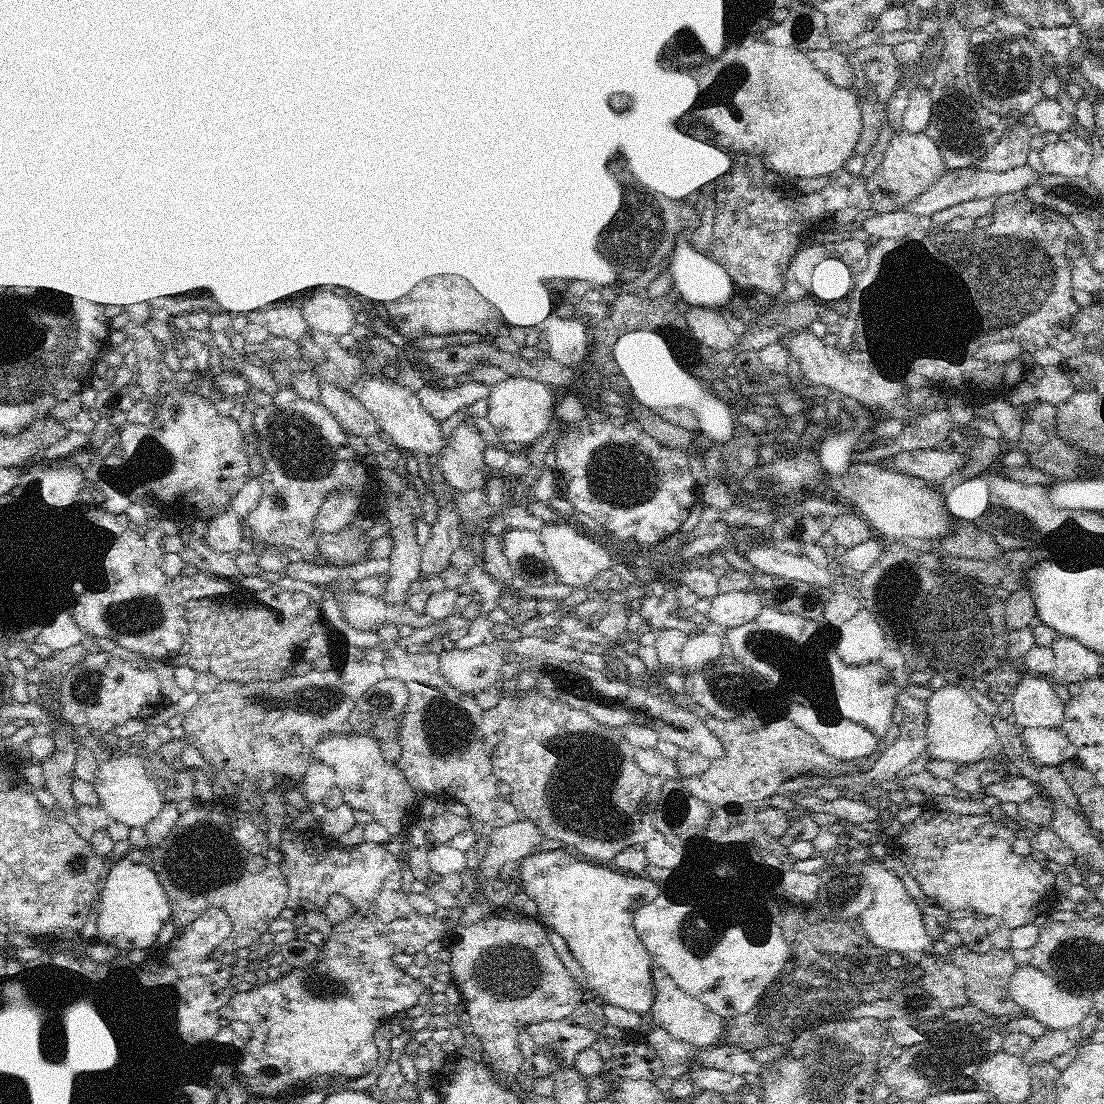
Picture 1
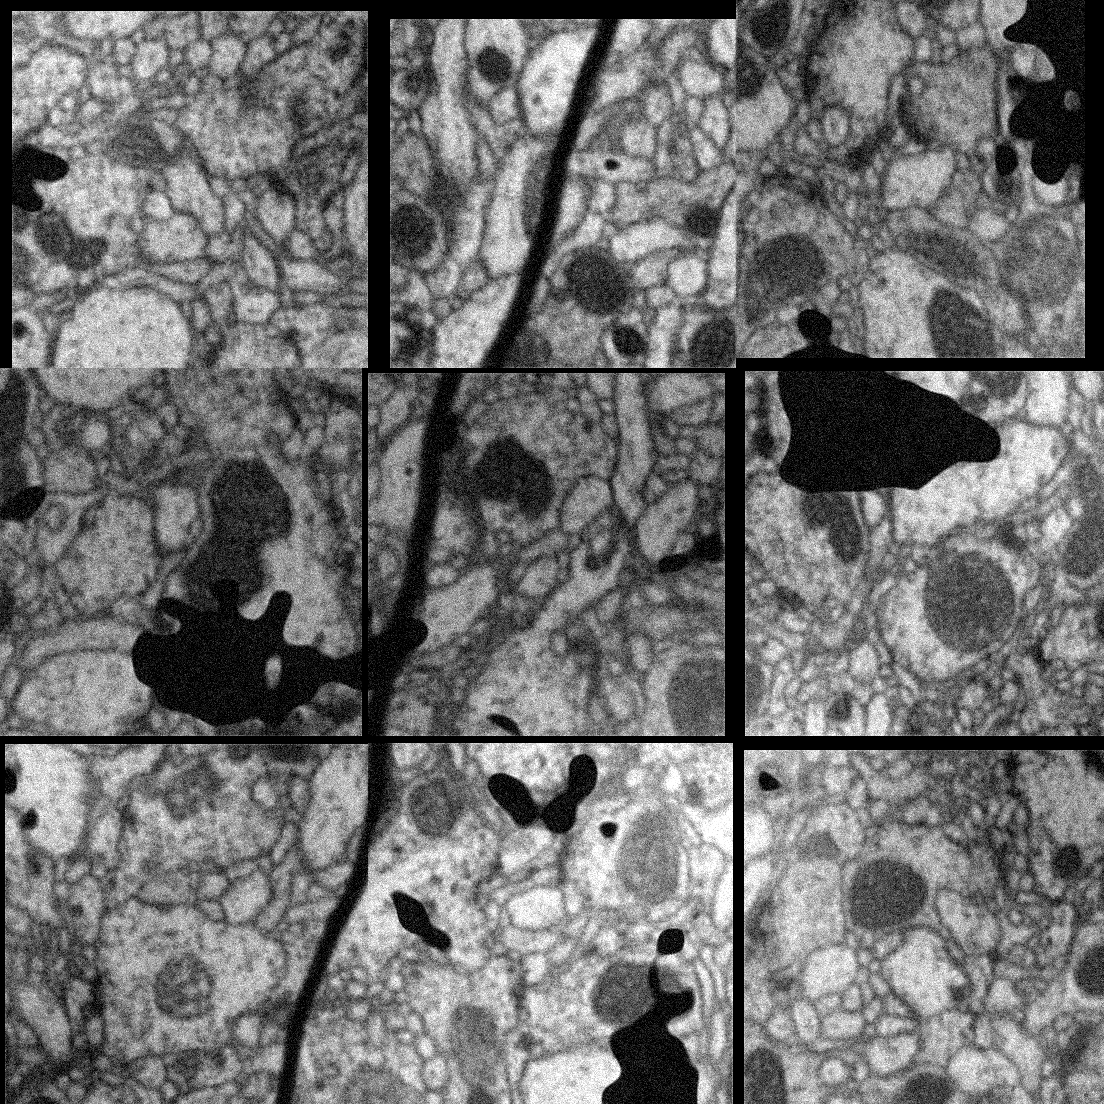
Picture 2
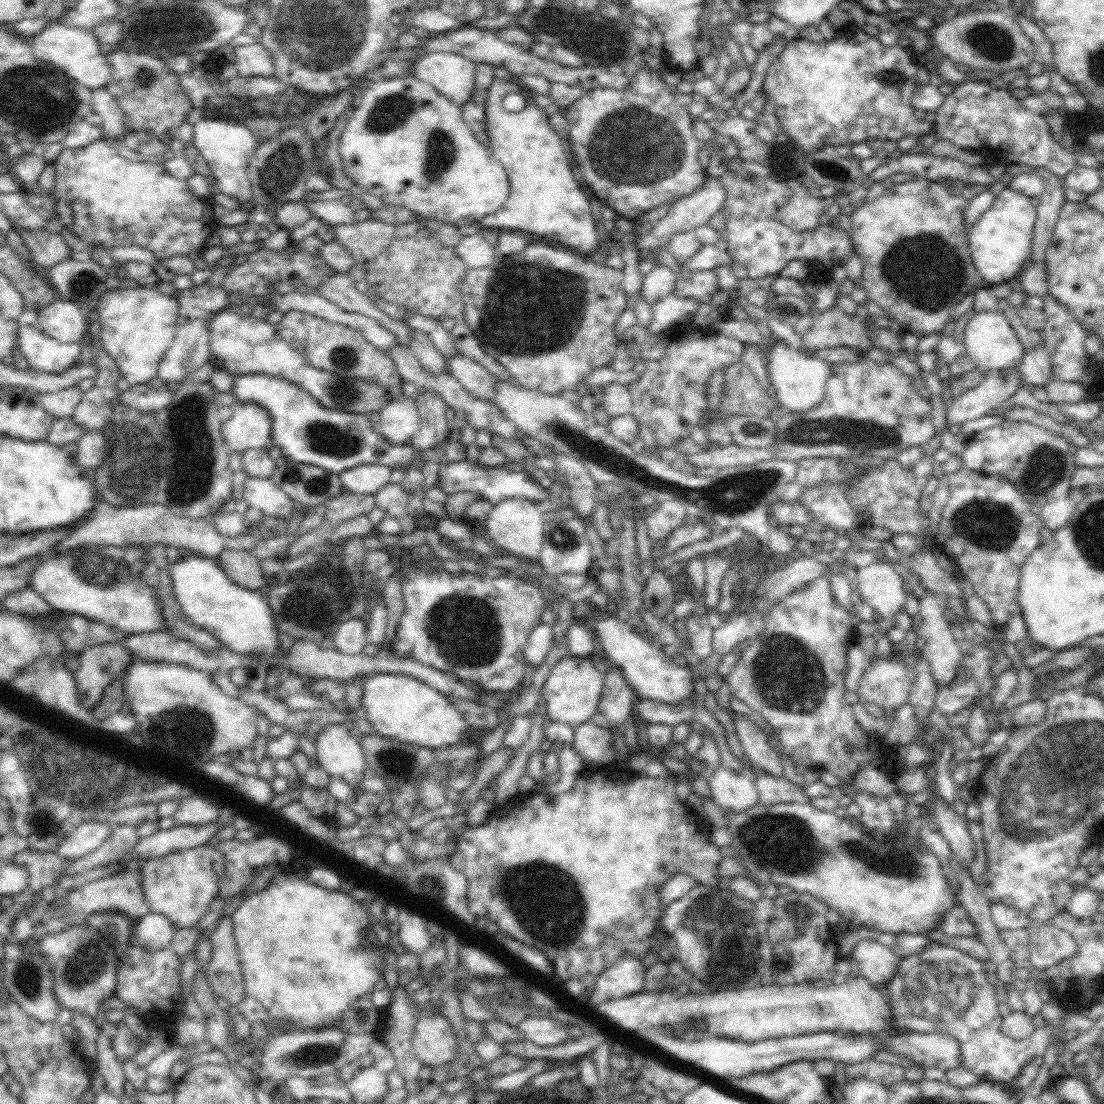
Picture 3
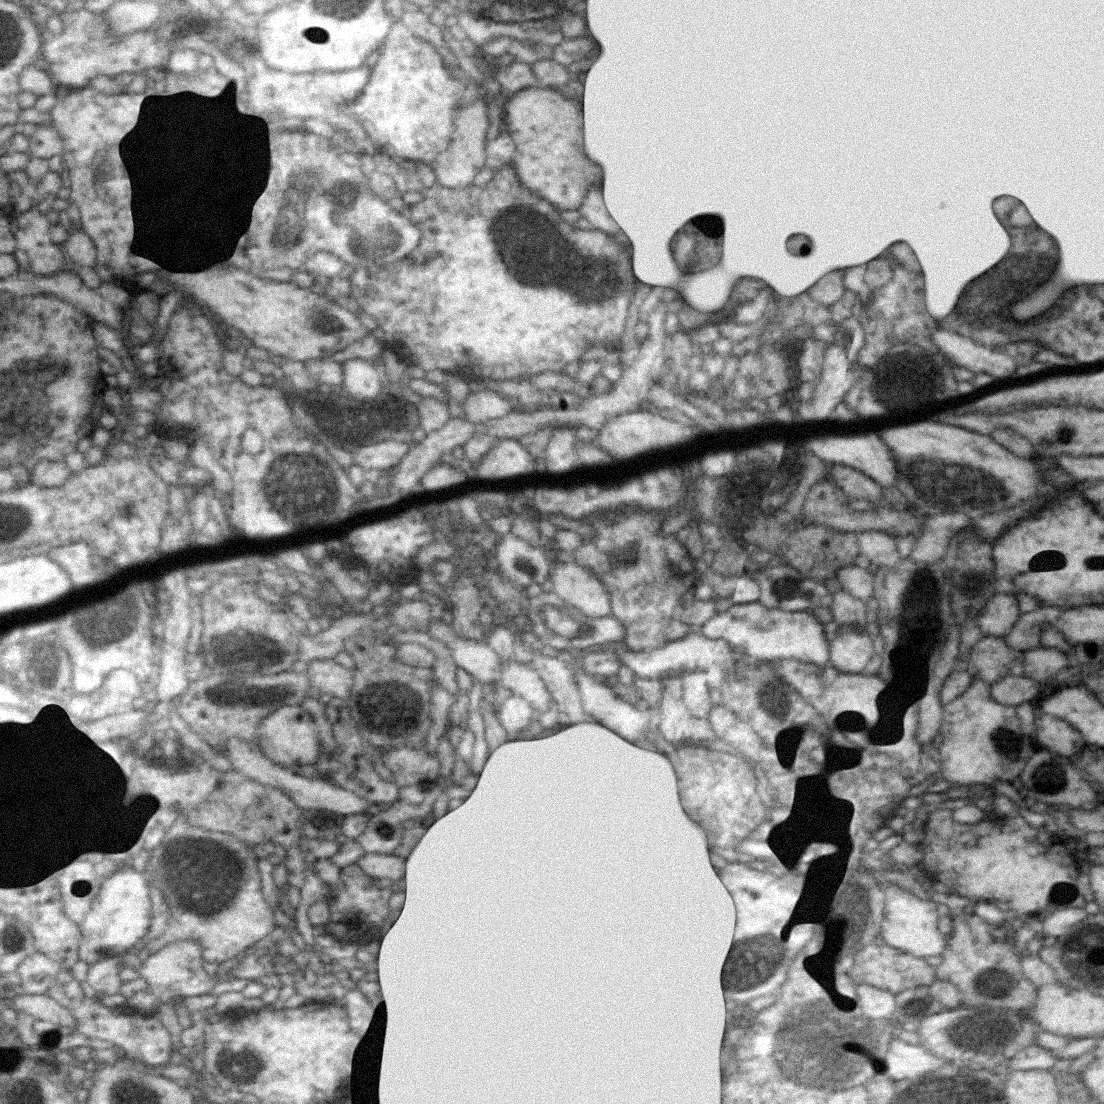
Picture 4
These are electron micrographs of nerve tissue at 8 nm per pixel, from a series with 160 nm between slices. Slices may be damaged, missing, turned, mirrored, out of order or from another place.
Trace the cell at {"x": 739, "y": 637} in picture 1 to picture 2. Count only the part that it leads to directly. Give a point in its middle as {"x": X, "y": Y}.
{"x": 637, "y": 449}

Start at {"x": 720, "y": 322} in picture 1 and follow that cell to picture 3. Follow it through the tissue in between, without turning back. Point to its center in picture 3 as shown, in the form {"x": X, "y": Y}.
{"x": 339, "y": 754}

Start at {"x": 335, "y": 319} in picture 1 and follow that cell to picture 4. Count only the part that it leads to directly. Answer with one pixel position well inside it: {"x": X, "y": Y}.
{"x": 362, "y": 380}

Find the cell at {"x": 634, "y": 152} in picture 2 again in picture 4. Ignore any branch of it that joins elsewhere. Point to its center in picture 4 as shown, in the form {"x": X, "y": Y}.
{"x": 998, "y": 613}

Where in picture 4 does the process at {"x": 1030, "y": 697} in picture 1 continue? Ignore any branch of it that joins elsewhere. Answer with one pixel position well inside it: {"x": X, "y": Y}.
{"x": 1079, "y": 707}

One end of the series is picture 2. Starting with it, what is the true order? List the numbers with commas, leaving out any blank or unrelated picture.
2, 4, 3, 1

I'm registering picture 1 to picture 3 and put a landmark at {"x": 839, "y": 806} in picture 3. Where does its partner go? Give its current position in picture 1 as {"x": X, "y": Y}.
{"x": 234, "y": 318}

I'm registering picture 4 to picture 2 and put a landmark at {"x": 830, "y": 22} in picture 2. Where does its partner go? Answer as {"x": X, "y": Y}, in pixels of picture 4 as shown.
{"x": 1065, "y": 850}

